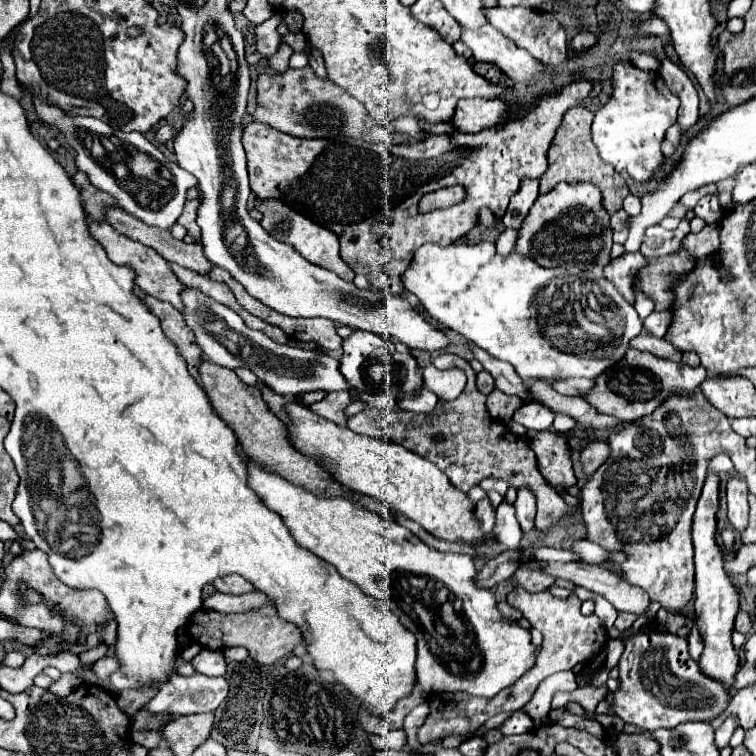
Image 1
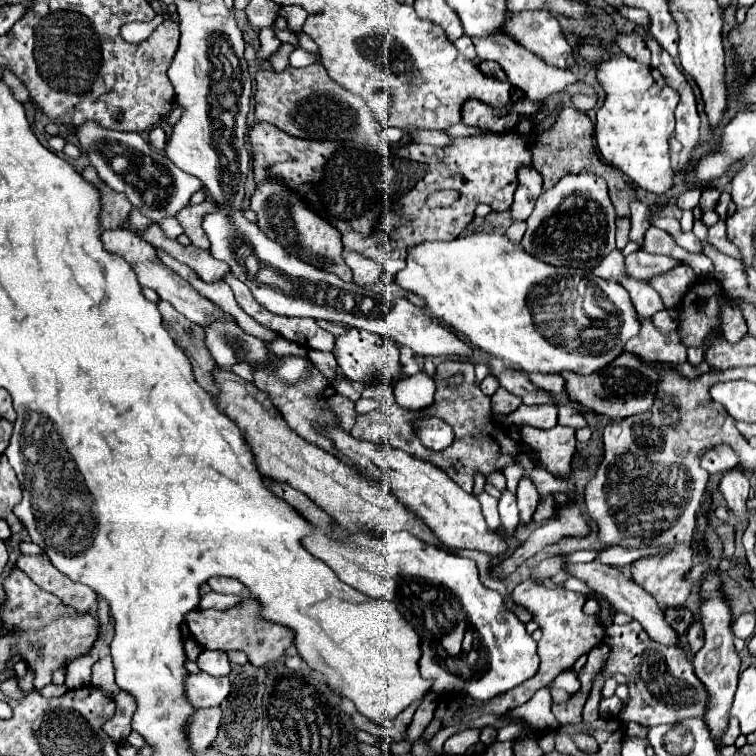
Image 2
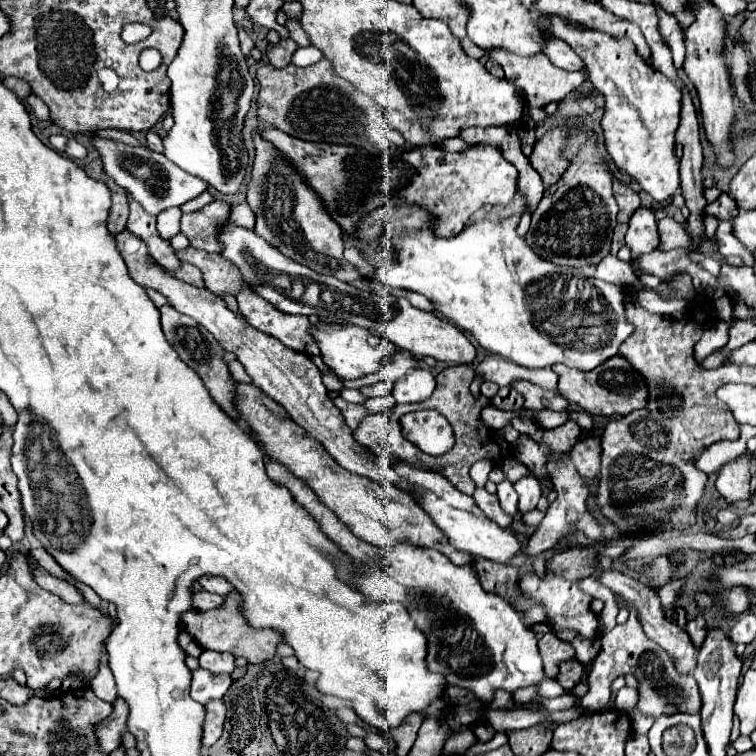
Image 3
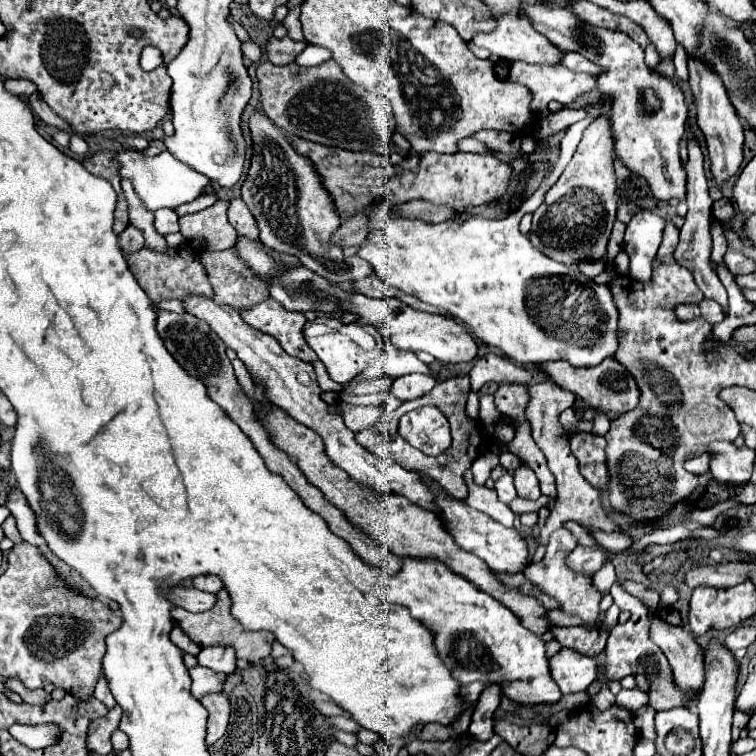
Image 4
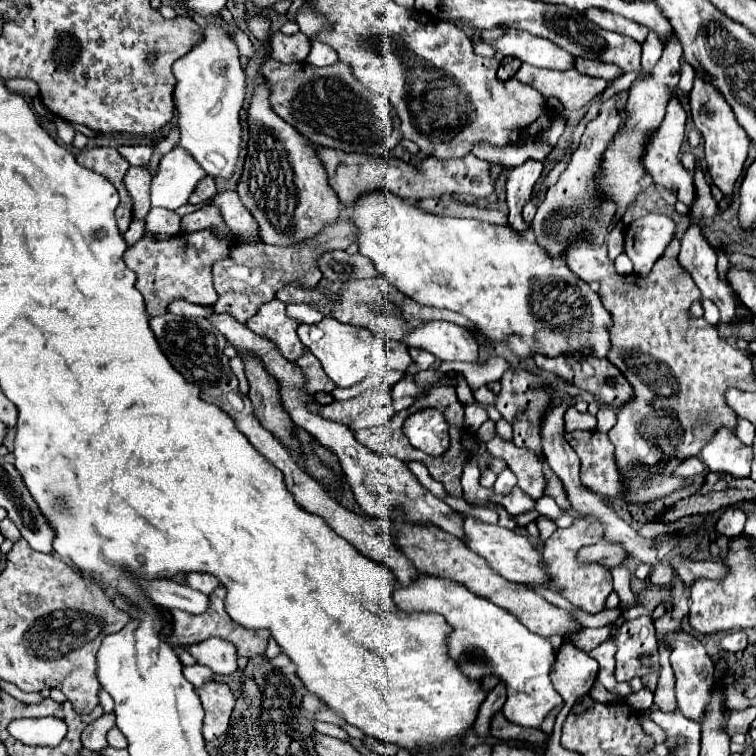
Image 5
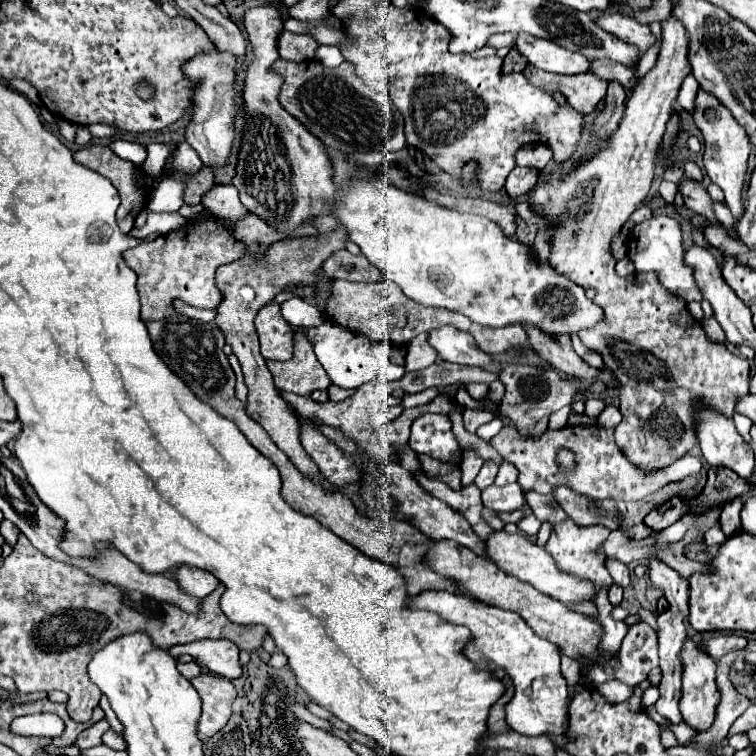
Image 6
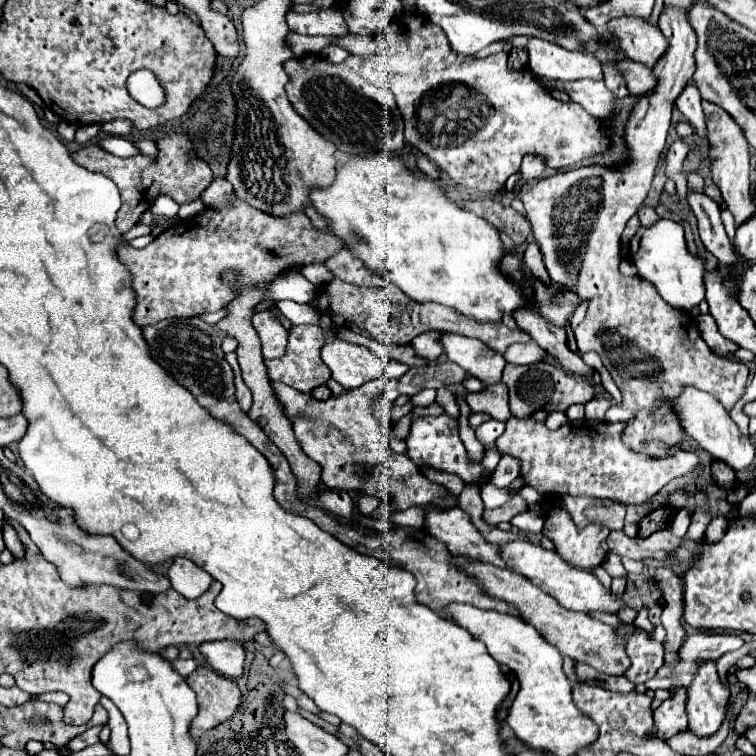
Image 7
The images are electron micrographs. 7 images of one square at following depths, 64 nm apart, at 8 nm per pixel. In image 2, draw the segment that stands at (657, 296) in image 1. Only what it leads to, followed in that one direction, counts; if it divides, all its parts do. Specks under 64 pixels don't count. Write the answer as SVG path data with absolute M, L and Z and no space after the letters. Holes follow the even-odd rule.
M682 264L678 268L670 270L670 274L664 274L662 278L652 278L650 286L660 294L662 302L670 310L680 304L684 294L690 290L694 278L696 278L694 270L688 264Z

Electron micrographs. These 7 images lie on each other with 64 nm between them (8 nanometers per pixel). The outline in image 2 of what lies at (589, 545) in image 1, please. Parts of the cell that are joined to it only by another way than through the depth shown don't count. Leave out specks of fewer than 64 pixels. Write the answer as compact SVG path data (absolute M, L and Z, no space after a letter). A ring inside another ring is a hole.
M612 546L612 548L606 548L606 550L600 550L598 552L598 558L600 562L604 564L612 564L612 566L626 566L626 564L632 564L648 554L654 554L656 552L656 546L650 548L650 546L640 546L640 548L622 548L622 546Z

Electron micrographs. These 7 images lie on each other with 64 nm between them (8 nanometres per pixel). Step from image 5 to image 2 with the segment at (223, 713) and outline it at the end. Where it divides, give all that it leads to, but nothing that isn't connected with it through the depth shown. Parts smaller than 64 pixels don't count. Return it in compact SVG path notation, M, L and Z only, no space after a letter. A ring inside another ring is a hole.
M220 706L202 708L194 714L194 718L188 726L190 746L194 752L202 752L214 744L214 740L218 736L220 720L222 720L222 708Z

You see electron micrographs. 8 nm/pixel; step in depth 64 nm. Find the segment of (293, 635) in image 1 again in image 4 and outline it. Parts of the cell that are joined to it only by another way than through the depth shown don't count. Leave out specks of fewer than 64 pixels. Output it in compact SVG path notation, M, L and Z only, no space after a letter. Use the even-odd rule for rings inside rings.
M224 588L216 594L216 604L214 604L212 610L202 612L202 614L192 614L192 612L186 612L182 608L174 608L174 620L182 628L182 632L192 642L196 642L198 646L226 644L226 646L232 646L236 650L238 658L244 658L248 662L258 662L258 660L270 656L270 646L274 642L274 636L270 632L248 632L248 630L244 630L242 624L230 614L230 596Z

